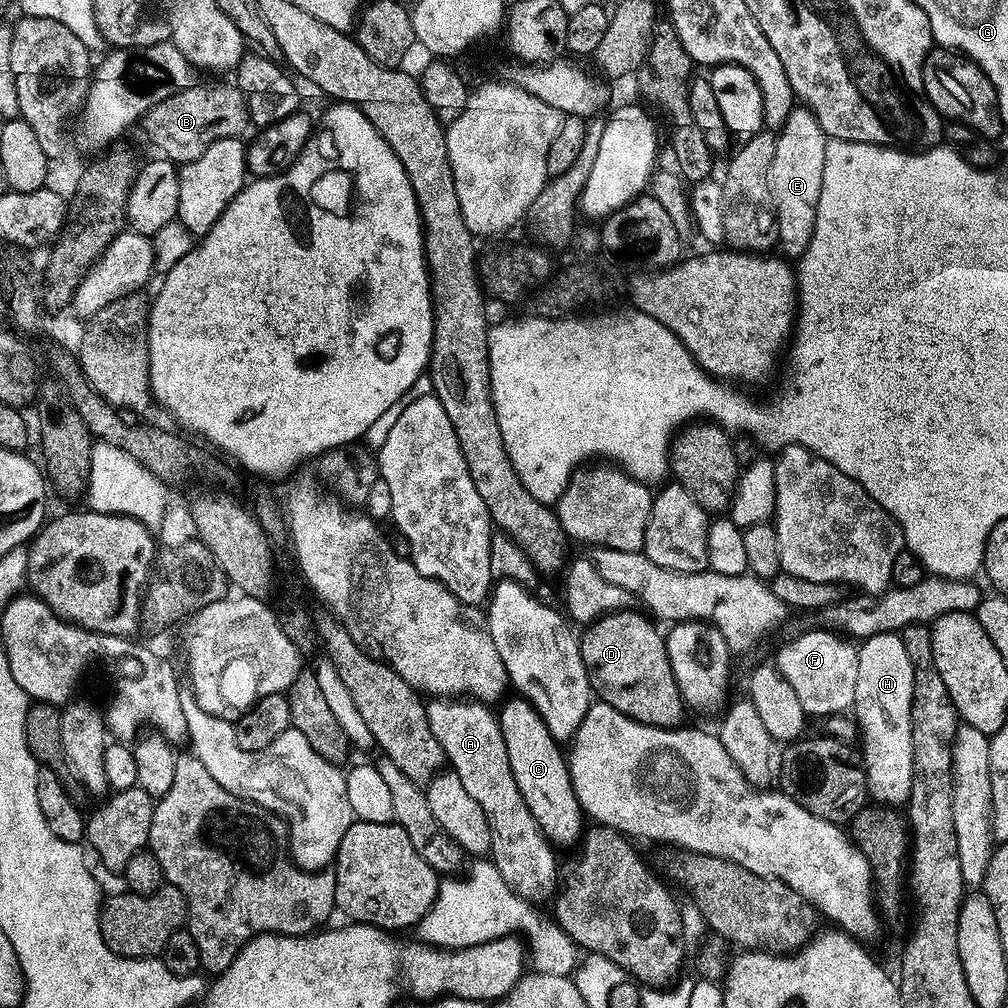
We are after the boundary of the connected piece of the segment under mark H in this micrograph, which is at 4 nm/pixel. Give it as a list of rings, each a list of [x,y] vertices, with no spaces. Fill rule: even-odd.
[[[886,633],[863,641],[859,649],[858,694],[854,709],[859,731],[864,736],[862,759],[868,771],[868,794],[877,805],[899,809],[912,799],[912,783],[916,777],[914,762],[914,730],[912,729],[912,707],[914,706],[914,666],[910,654],[906,654],[904,637]]]

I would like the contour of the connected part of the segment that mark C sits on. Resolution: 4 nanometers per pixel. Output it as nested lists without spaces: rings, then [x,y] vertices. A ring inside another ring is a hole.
[[[512,699],[503,701],[498,719],[502,738],[506,738],[506,751],[516,785],[550,844],[559,849],[577,847],[583,841],[586,817],[573,788],[571,767],[565,753],[563,756],[560,750],[561,741],[556,740],[554,734],[550,734],[542,714],[538,714],[538,710],[529,700]]]

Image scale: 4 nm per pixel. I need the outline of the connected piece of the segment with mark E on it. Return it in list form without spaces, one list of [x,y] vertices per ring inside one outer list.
[[[804,106],[797,107],[778,132],[774,162],[770,166],[770,193],[773,194],[777,214],[780,235],[778,248],[792,262],[799,261],[806,250],[810,250],[814,226],[818,220],[818,206],[822,202],[828,142],[829,139],[824,135],[816,116]]]

